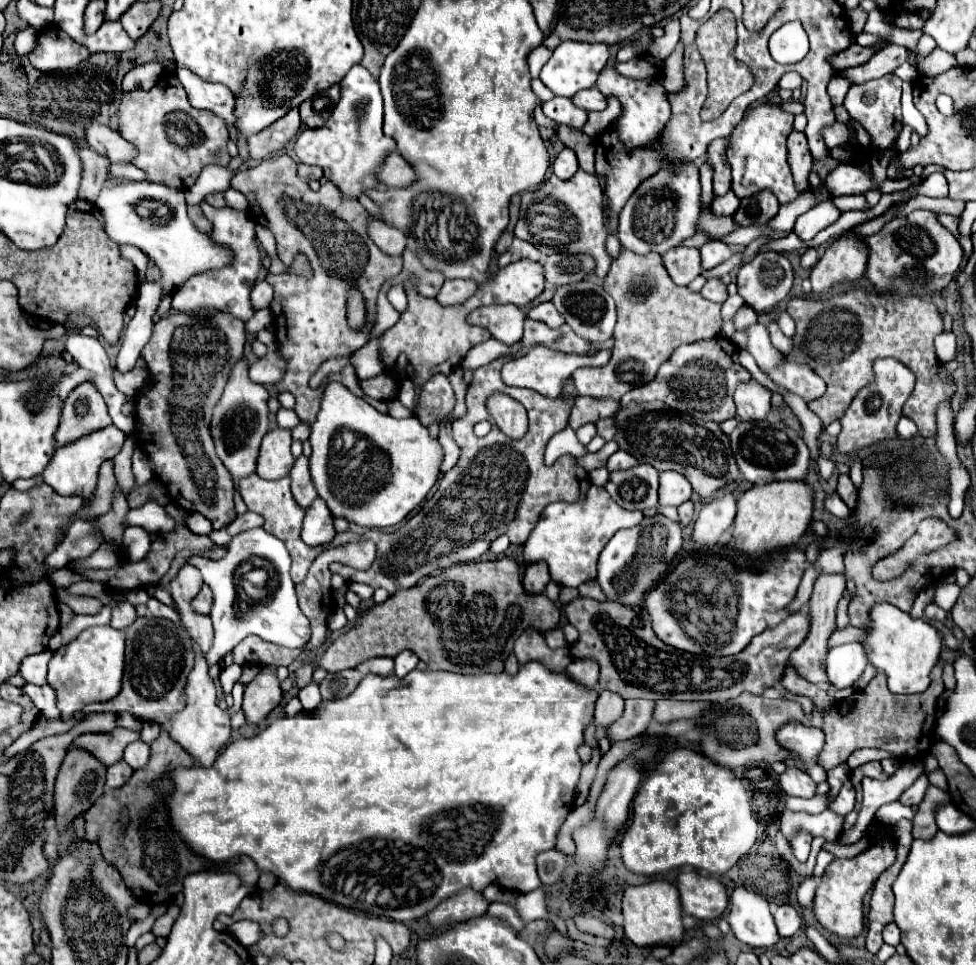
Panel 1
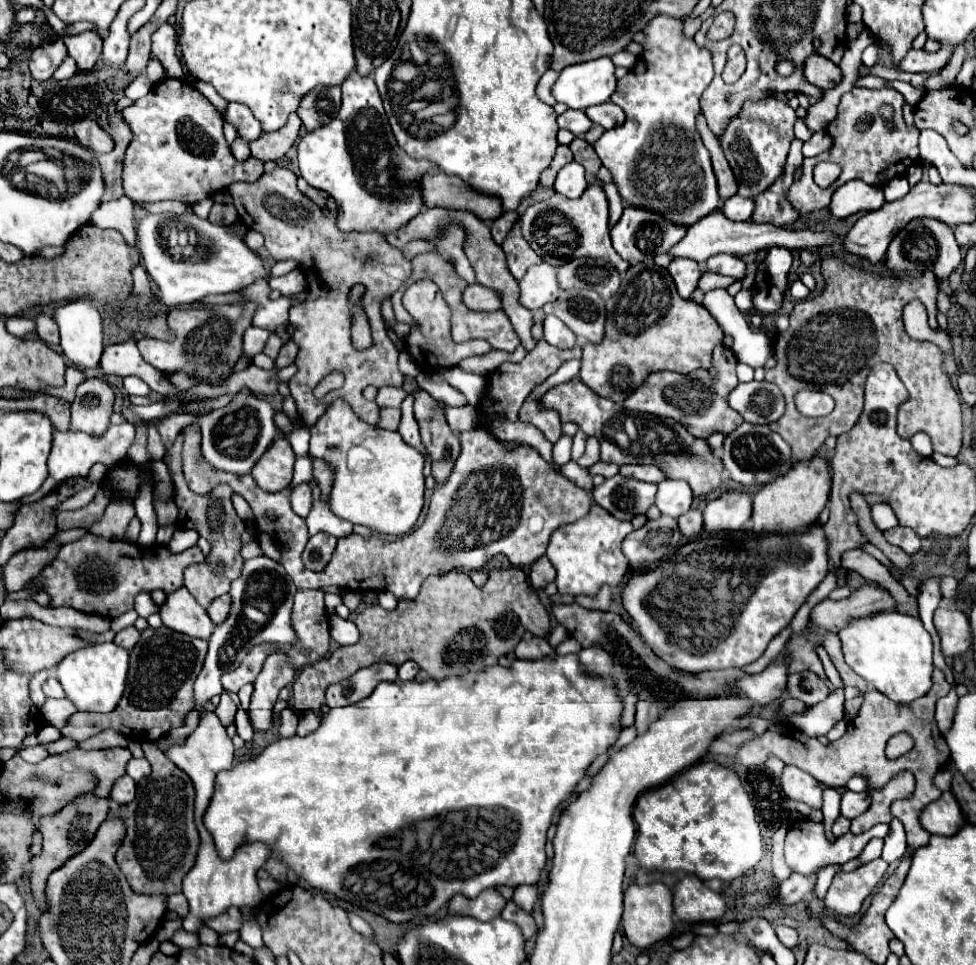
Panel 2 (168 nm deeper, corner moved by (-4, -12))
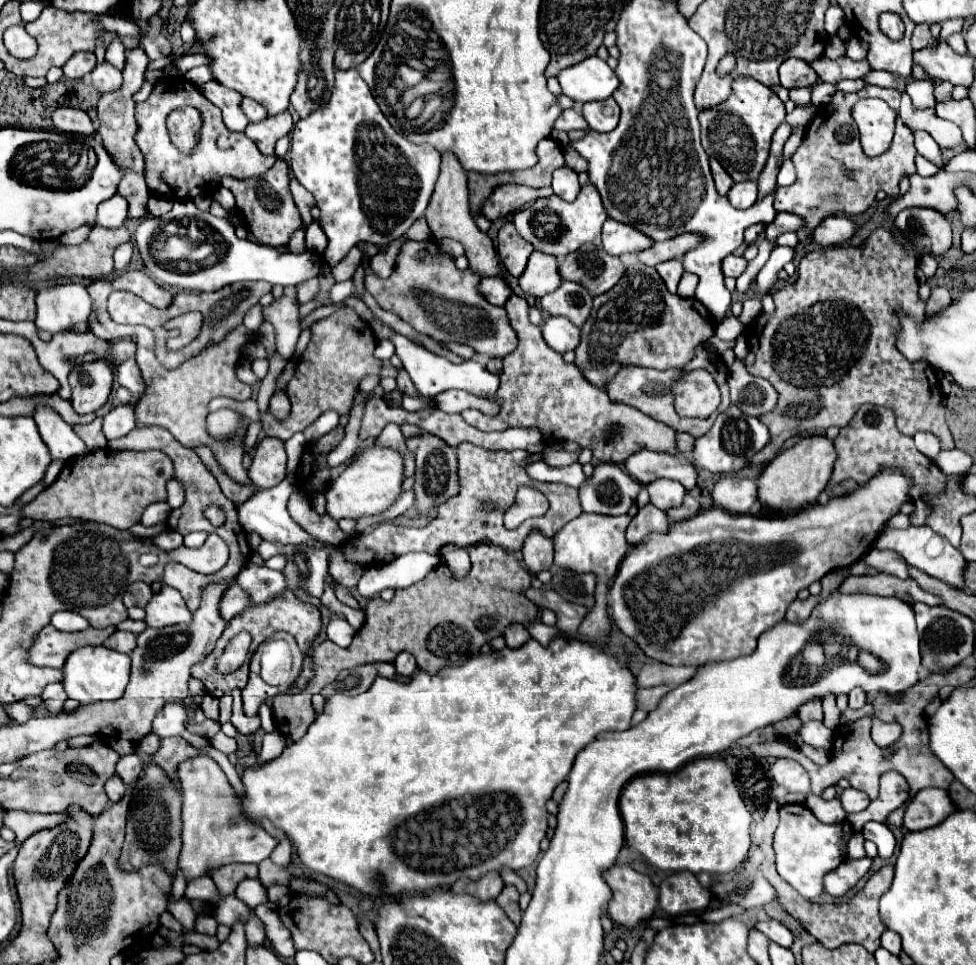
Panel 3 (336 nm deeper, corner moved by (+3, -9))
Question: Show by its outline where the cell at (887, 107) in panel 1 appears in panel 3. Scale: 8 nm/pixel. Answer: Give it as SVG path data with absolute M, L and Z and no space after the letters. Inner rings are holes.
M864 86L860 92L854 92L854 94L836 92L826 106L816 110L816 116L812 118L812 126L808 124L806 136L792 156L792 162L796 168L796 182L788 188L778 188L774 208L778 212L796 214L804 220L804 224L796 230L798 242L810 240L814 228L828 216L834 216L838 212L846 212L846 214L866 212L876 200L878 190L884 190L888 196L898 196L900 180L916 172L914 134L900 116L895 120L895 133L890 150L876 158L864 156L856 126L850 114L854 102L862 98L882 98L894 110L898 110L900 106L900 92L894 88Z

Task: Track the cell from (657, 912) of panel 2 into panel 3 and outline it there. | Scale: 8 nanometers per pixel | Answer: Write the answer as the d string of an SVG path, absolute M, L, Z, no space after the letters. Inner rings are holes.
M614 864L604 870L604 882L612 888L608 916L622 926L636 926L648 920L658 906L658 892L652 880L628 864Z

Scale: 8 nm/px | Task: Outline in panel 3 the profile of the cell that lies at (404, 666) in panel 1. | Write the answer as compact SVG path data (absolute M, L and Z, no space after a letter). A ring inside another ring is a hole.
M408 652L398 654L398 658L394 660L394 666L396 666L396 672L398 672L400 676L412 676L412 674L416 672L416 668L418 668L414 656L408 654Z

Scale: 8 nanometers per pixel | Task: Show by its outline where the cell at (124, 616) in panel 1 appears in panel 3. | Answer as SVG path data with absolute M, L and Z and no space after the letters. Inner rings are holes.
M116 630L116 632L104 642L104 648L110 648L110 650L116 650L116 652L130 654L130 652L136 648L136 636L134 636L132 632Z

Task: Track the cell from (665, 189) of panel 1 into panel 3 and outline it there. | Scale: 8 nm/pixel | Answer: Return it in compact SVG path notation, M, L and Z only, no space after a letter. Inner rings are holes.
M606 220L602 226L602 246L612 256L620 256L626 252L640 252L644 248L650 248L650 244L652 242L642 232L636 232L626 224Z

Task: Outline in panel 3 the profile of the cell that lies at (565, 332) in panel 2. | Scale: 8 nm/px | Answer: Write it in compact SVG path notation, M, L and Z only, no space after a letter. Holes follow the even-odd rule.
M564 316L548 318L542 326L542 334L544 334L546 344L560 354L574 350L580 344L580 328L574 326Z

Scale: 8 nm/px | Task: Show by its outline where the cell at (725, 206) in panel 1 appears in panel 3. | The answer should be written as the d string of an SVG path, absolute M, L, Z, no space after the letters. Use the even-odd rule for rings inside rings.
M744 180L736 182L734 188L728 192L728 200L734 208L748 208L758 200L758 182L756 180Z

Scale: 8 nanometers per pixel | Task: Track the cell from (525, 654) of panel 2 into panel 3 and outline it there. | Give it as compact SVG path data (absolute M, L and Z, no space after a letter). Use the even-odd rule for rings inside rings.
M512 624L504 630L504 638L506 638L508 648L520 648L524 642L530 640L530 634L522 624Z

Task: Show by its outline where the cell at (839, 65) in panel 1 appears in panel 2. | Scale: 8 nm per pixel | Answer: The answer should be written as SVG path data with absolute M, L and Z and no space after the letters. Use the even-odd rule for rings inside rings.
M811 55L805 61L805 77L809 83L813 83L821 89L833 89L843 79L843 73L841 73L839 65L831 63L829 59L825 59L821 55Z

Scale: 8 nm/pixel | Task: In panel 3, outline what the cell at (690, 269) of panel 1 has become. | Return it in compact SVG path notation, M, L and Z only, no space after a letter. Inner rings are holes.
M668 260L668 262L662 262L662 264L656 266L656 272L662 276L662 280L664 280L668 292L676 292L678 282L680 282L682 272L684 272L682 262L680 262L680 260Z

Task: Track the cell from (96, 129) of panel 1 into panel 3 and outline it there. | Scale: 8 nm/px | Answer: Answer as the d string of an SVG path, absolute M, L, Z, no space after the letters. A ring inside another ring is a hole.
M56 108L52 112L52 124L58 132L70 132L70 134L94 134L94 126L90 116L84 110L76 108Z

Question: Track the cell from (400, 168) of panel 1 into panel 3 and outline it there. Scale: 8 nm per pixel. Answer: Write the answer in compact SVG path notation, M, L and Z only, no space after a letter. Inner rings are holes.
M506 184L500 186L492 192L490 200L486 200L482 214L488 220L504 218L510 212L518 212L524 206L536 202L538 198L548 198L552 196L552 188L528 188L528 186L518 186L518 184Z

